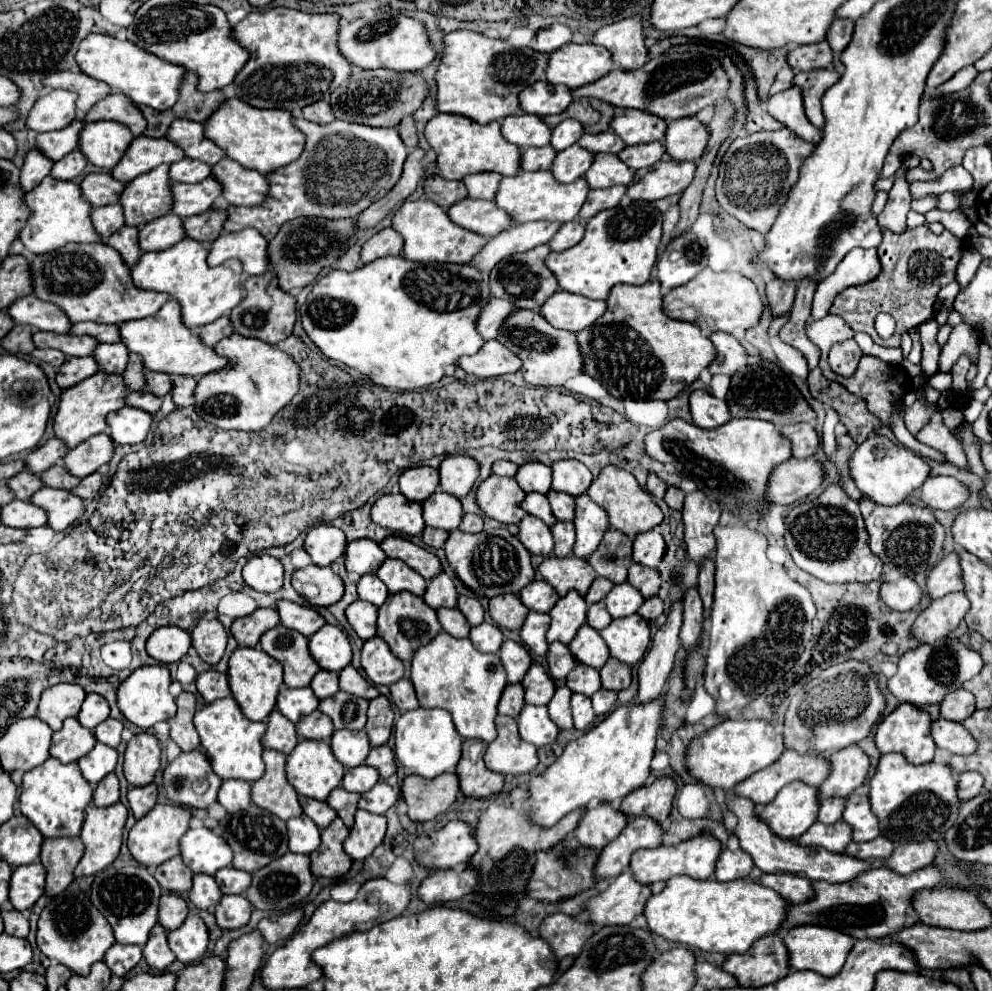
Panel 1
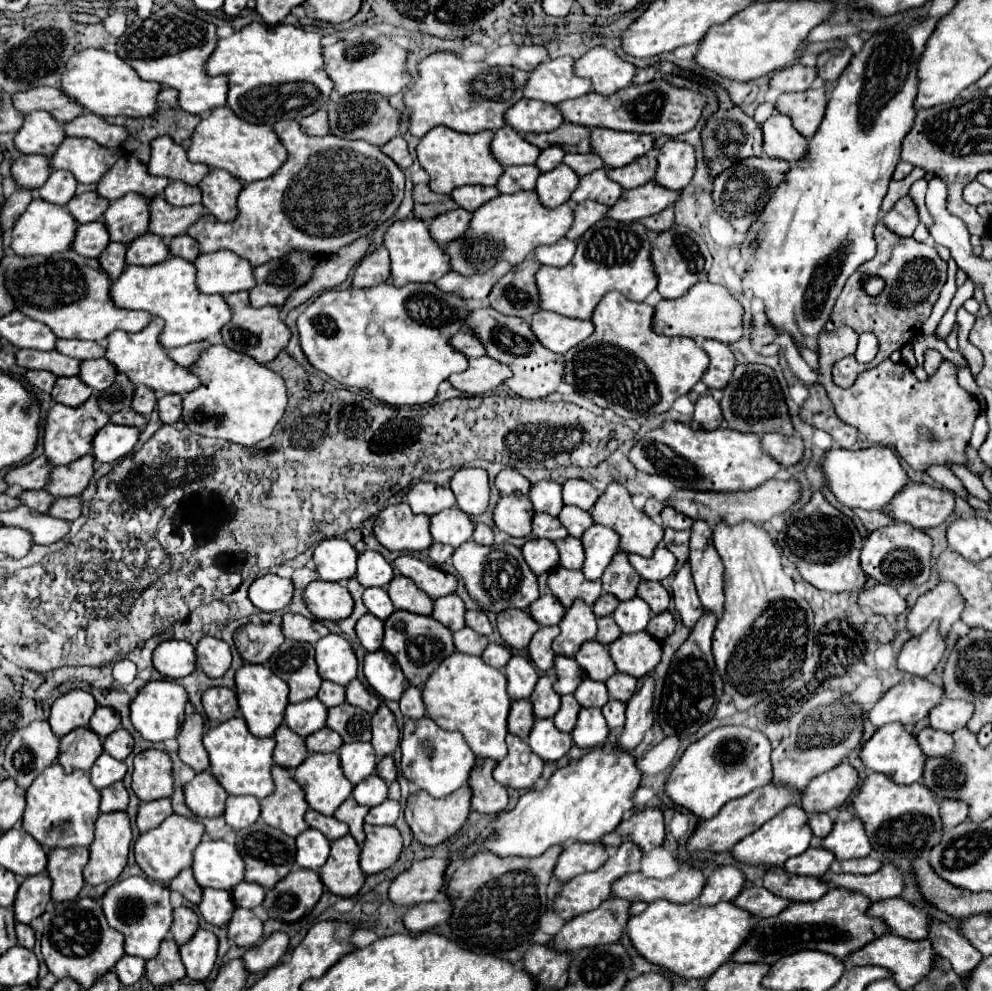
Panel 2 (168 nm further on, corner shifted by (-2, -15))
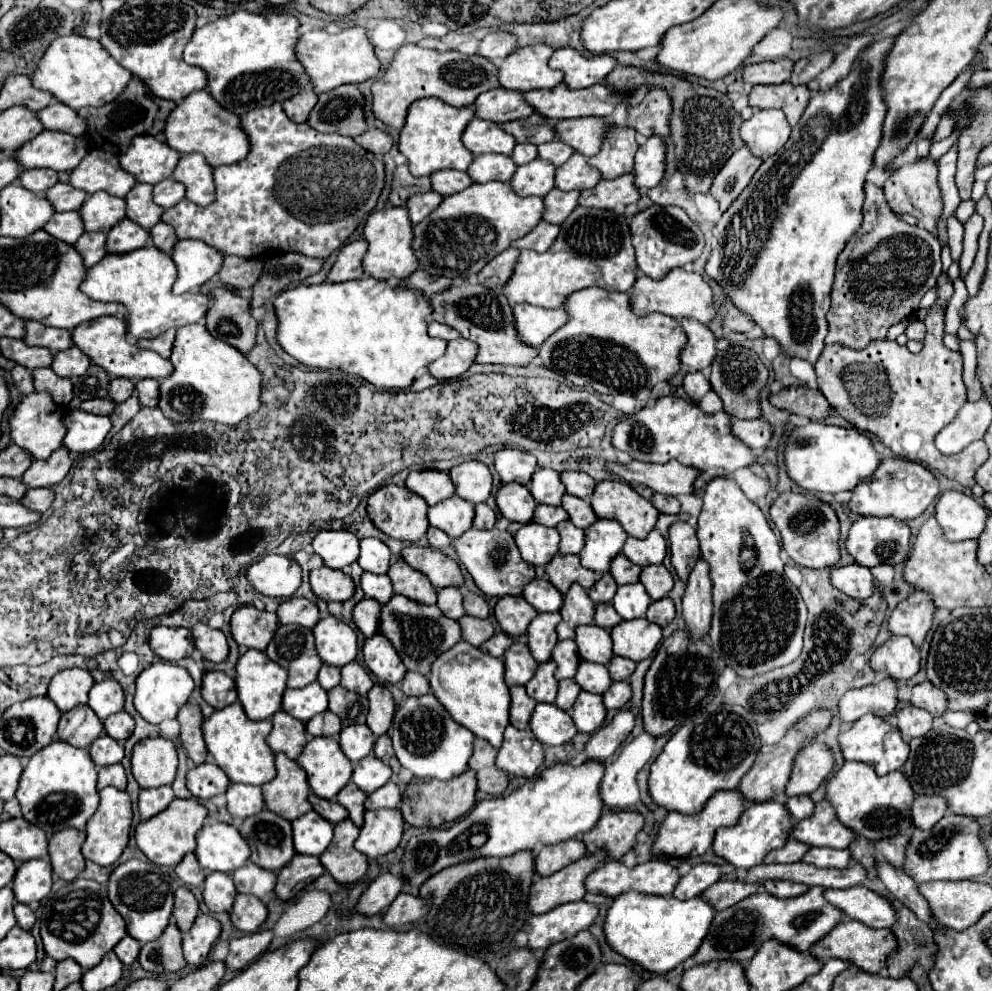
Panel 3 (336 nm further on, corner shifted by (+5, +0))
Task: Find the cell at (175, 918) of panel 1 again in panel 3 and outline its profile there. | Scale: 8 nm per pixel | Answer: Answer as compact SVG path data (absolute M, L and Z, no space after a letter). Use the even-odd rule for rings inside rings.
M178 887L176 891L176 901L174 901L174 911L172 911L176 925L180 931L188 931L198 917L198 899L188 887Z

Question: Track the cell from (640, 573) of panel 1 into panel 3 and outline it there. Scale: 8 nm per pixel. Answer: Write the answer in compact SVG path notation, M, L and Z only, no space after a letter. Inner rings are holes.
M650 565L642 569L640 583L646 587L648 595L658 601L670 593L670 589L674 587L674 577L664 565Z

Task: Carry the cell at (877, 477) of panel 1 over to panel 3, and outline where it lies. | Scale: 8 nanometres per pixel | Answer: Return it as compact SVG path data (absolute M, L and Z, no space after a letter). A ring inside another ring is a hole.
M810 421L804 427L794 427L786 439L784 463L788 477L810 493L838 493L854 489L862 479L876 471L878 455L864 433L854 427L836 427Z

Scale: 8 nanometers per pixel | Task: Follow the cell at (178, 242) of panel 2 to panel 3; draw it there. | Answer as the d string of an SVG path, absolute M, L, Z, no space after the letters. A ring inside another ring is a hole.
M156 223L156 225L150 229L150 239L152 239L152 245L158 247L160 251L164 251L164 253L170 253L170 249L172 249L174 243L176 243L174 229L168 227L166 223Z

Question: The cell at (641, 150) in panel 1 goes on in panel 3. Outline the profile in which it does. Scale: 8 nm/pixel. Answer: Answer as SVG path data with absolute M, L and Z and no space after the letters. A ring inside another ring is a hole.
M610 123L600 151L588 159L588 165L598 169L602 179L614 179L624 173L632 173L636 149L636 131Z

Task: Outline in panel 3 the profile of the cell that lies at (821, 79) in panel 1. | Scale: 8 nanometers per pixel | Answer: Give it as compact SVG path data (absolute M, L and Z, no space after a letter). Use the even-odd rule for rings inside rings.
M754 85L748 103L758 109L782 109L790 127L794 127L808 105L808 97L810 89L806 85Z

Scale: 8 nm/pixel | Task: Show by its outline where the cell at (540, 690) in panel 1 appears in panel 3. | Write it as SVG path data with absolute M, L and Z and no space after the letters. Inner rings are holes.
M552 659L538 667L532 681L526 683L526 691L532 699L542 703L554 703L558 693L558 681L554 679L554 671L556 671L556 663Z

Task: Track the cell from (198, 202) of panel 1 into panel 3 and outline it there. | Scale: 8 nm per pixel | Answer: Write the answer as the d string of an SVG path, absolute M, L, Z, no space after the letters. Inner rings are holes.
M148 183L134 185L126 193L124 201L126 201L126 217L144 229L152 229L152 225L156 225L160 221L160 215L164 213L164 209L160 209L152 201L152 185Z

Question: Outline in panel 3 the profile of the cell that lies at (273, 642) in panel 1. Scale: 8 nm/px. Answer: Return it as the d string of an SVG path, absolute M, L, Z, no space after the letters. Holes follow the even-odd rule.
M280 625L266 649L266 655L290 673L288 687L306 687L316 681L322 667L314 635L302 625Z

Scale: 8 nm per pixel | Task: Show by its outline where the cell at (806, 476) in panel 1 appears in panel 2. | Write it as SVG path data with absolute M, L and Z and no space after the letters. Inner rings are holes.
M793 478L789 480L767 480L755 492L729 492L729 494L715 494L715 492L695 492L695 490L677 490L673 498L669 500L669 506L673 506L677 512L693 518L693 520L705 520L711 524L727 522L727 524L739 524L739 522L753 522L763 524L771 520L773 516L783 516L793 504L797 504L801 498L801 484Z

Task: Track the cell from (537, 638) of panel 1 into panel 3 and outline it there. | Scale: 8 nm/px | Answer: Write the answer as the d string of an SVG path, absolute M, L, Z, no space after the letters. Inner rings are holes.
M538 613L528 627L528 647L538 663L546 663L554 645L558 643L556 625L562 621L560 613Z

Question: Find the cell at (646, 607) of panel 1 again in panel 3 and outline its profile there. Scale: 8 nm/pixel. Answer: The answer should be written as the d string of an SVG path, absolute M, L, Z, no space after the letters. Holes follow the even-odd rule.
M664 597L660 601L652 601L652 605L646 611L646 619L664 627L674 621L674 603L670 597Z

